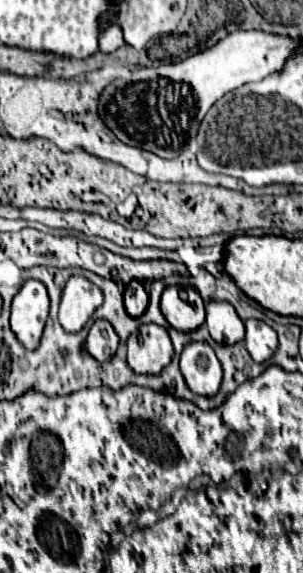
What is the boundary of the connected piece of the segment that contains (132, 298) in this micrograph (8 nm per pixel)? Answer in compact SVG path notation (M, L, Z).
M133 280L125 288L125 308L131 318L139 318L149 304L149 294L139 280Z

